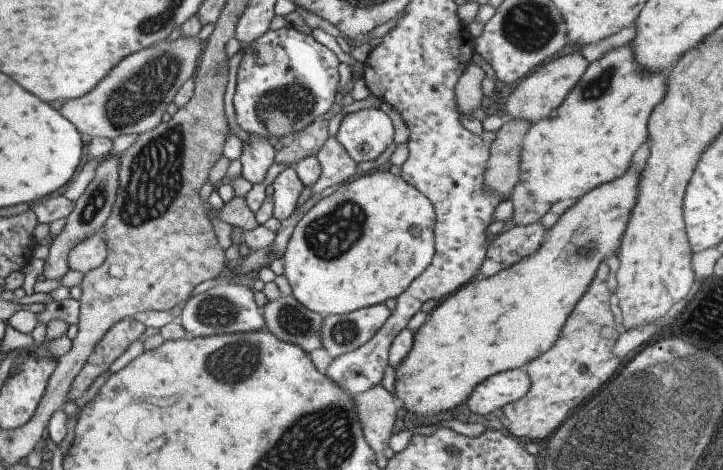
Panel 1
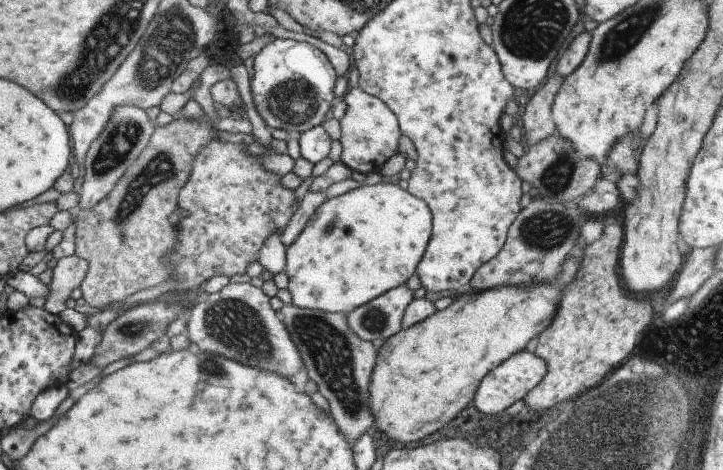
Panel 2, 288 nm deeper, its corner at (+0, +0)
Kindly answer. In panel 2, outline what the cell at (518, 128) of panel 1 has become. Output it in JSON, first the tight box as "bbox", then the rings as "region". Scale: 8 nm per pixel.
{"bbox":[521,74,565,146],"region":[[[561,74],[549,76],[541,84],[541,88],[535,90],[531,100],[525,104],[525,110],[521,116],[525,146],[535,146],[539,140],[551,136],[557,130],[555,120],[551,116],[551,106],[553,106],[553,100],[555,100],[563,80],[565,78]]]}

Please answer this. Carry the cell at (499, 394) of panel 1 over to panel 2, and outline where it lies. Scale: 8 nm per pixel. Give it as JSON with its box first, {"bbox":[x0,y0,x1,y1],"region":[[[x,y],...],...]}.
{"bbox":[473,350,547,414],"region":[[[521,350],[509,356],[505,362],[501,362],[501,366],[493,368],[489,374],[485,374],[485,378],[481,380],[481,386],[475,390],[473,406],[483,414],[501,414],[515,400],[523,400],[529,394],[529,390],[533,390],[541,382],[545,372],[547,372],[547,364],[543,358],[539,358],[535,352]]]}

